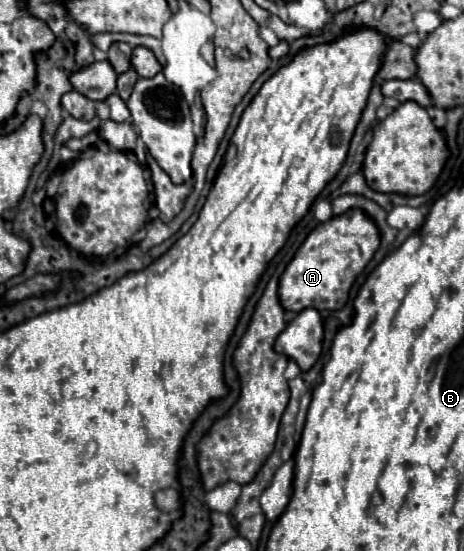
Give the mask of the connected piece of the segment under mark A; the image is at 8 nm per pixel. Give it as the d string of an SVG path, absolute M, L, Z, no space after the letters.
M349 209L341 215L331 217L327 223L317 225L279 279L281 305L287 311L297 313L307 307L319 311L343 309L349 299L349 289L353 281L373 259L379 243L379 227L363 209Z

